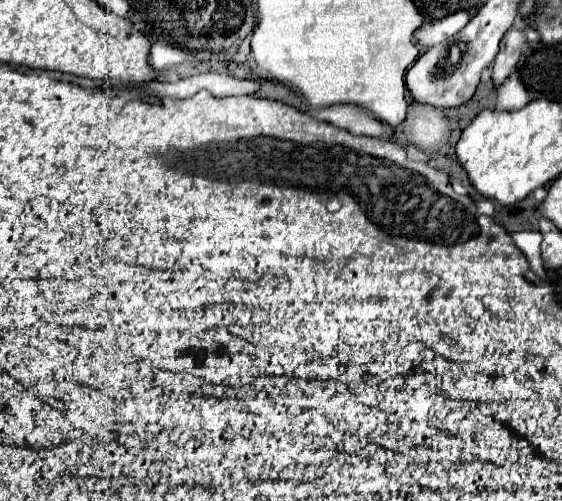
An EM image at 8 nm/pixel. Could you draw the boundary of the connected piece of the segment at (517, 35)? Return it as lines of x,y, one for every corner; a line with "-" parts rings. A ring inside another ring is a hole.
511,28
505,38
501,40
501,50
495,58
495,64
493,64
493,80
495,84
503,84
505,78
511,74
513,66
517,64
519,60
519,54
521,54
521,48
525,46
527,42
527,36
525,36
525,28
517,30
517,28

